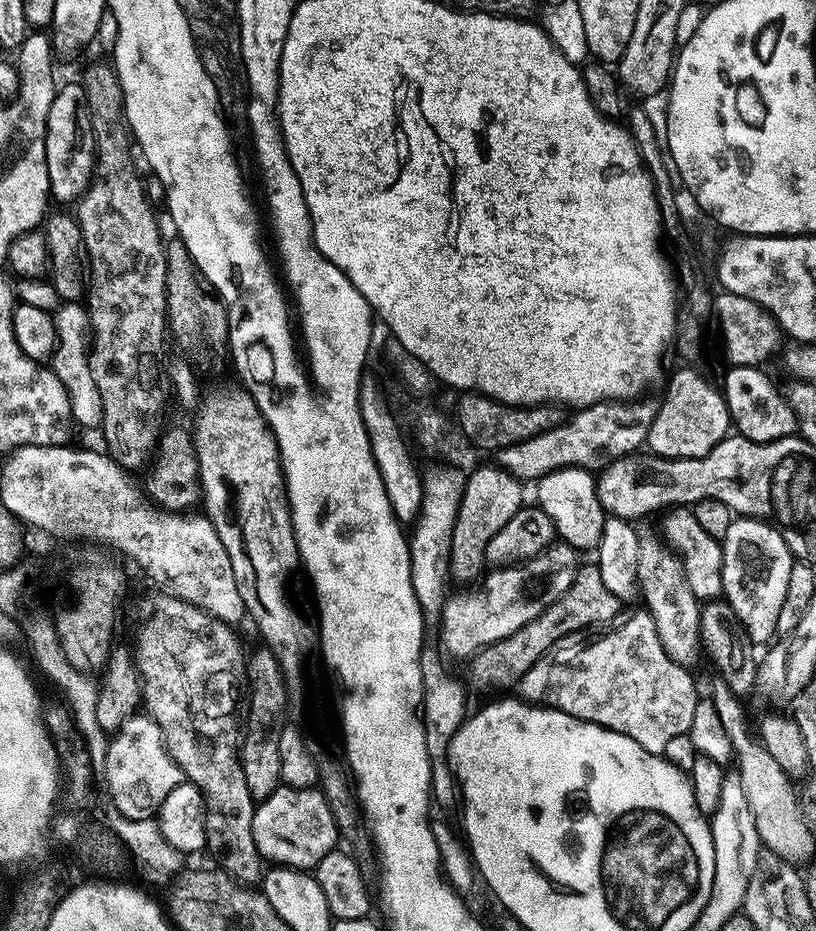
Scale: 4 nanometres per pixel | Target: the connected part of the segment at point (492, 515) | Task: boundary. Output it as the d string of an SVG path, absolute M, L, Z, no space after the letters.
M499 466L480 468L473 476L469 475L465 479L462 502L458 506L458 518L454 522L448 563L448 574L453 581L476 582L481 579L486 568L486 546L490 546L490 538L494 538L494 534L498 534L498 530L502 530L502 526L506 526L506 522L510 522L510 518L514 518L516 511L525 503L524 488L521 481Z

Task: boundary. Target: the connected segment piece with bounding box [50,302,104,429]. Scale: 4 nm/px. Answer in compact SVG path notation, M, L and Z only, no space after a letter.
M68 302L55 313L54 319L58 341L56 353L50 361L52 373L60 379L68 391L72 406L72 420L80 423L81 429L100 428L104 423L102 394L98 390L91 370L90 344L86 339L86 333L90 328L90 313L87 307L79 303Z

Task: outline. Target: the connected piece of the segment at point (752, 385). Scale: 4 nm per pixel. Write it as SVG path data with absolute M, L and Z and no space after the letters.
M763 367L727 369L722 383L722 395L728 407L728 418L731 427L750 442L765 444L795 436L798 432L796 412L788 402L788 397L776 389L776 384L763 371Z

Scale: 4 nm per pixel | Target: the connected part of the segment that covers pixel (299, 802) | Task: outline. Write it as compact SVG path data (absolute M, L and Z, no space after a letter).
M276 788L270 798L256 804L252 829L261 857L276 866L312 870L337 847L338 829L332 807L323 791L316 788Z

